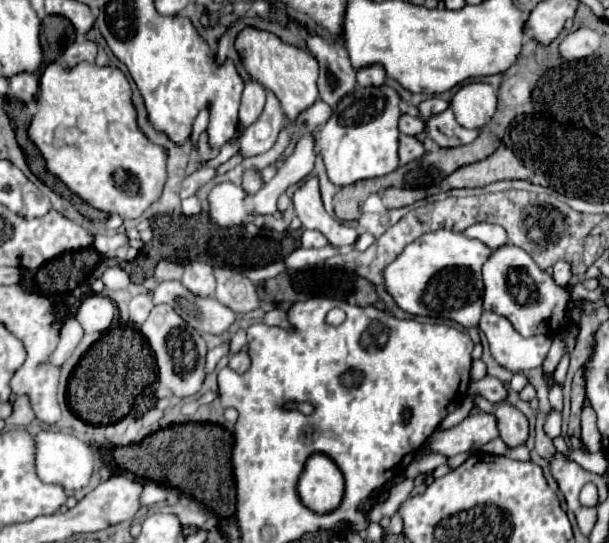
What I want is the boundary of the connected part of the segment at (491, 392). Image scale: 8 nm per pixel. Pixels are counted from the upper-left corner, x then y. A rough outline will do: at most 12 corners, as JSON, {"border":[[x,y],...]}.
{"border":[[491,375],[471,381],[469,395],[485,397],[493,405],[507,399],[503,383]]}

